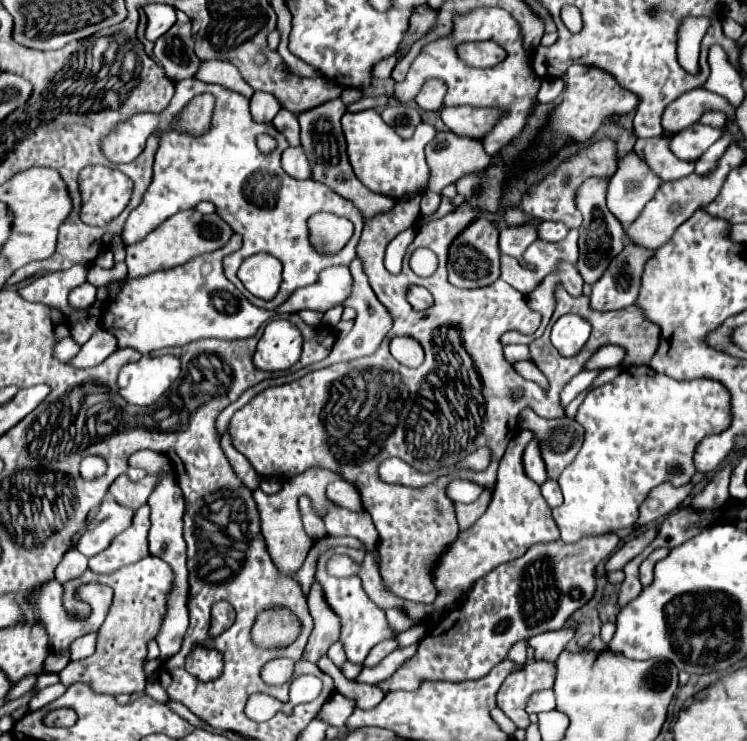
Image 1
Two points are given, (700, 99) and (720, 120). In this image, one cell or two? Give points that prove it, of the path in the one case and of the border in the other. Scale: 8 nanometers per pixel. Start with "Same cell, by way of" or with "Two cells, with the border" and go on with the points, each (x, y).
Two cells, with the border (698, 122), (698, 120), (700, 120), (700, 116), (704, 112), (719, 109), (727, 116), (728, 120)

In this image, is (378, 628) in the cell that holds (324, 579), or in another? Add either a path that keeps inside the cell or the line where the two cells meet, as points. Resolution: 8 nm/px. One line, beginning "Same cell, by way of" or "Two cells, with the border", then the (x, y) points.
Same cell, by way of (340, 604), (367, 610)

